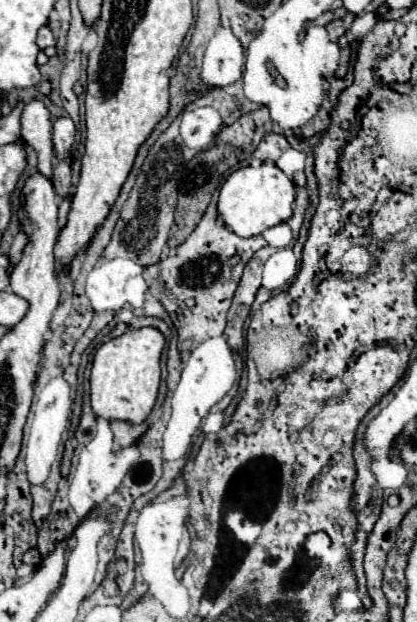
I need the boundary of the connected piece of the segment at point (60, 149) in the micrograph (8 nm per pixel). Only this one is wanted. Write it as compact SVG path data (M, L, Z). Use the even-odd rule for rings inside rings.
M57 118L53 124L53 146L57 158L67 158L75 142L75 124L71 118Z

